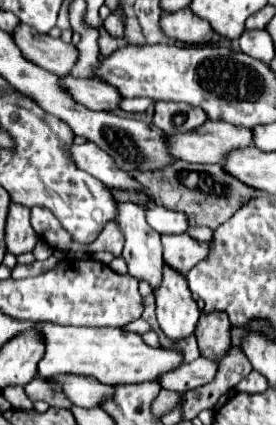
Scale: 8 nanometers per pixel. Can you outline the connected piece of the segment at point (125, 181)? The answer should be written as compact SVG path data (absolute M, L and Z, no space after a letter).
M86 142L80 146L72 146L70 148L70 156L72 162L88 172L90 176L98 178L102 184L106 184L108 188L124 188L124 190L144 190L130 174L126 174L124 170L114 166L114 160L100 150L94 142Z

